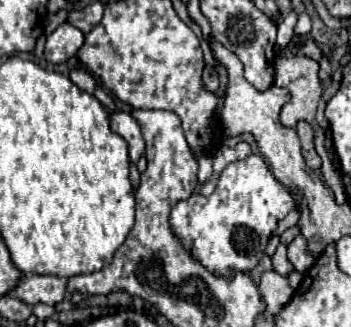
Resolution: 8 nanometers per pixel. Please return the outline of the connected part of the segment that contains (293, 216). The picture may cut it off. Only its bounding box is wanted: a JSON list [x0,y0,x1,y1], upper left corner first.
[270,210,300,238]

